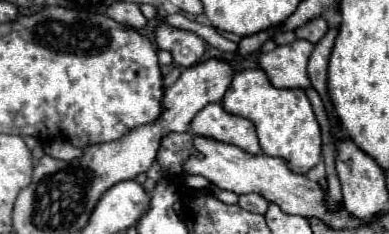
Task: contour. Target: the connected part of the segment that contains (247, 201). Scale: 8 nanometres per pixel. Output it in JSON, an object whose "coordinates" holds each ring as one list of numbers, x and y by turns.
{"coordinates":[[249,193,249,195,239,195,239,207,247,209,247,211,251,211,251,213,261,213,261,215,263,215,263,213,267,211,269,203,267,203,261,195]]}

